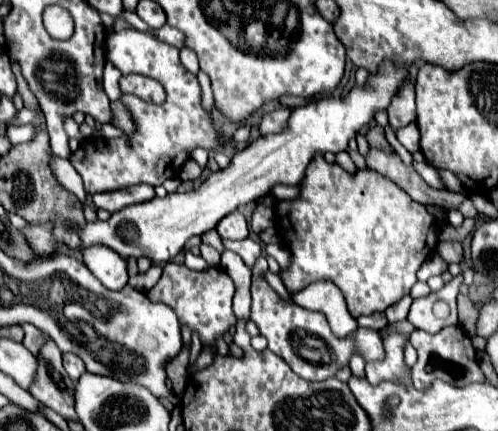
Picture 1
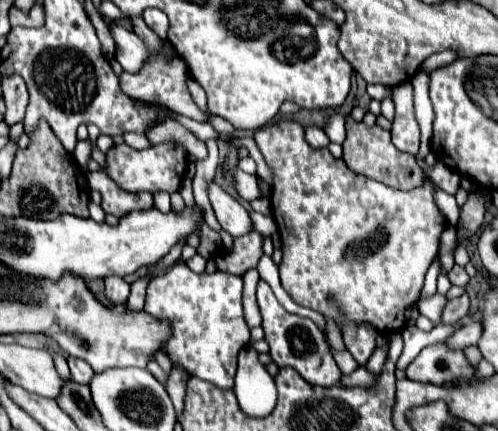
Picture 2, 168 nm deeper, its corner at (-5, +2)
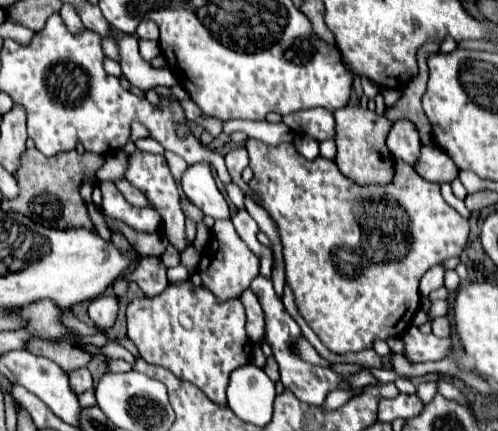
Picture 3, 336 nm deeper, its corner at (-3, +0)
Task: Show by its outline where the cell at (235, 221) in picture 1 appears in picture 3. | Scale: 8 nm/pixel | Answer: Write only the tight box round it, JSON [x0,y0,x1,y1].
[180,161,230,219]

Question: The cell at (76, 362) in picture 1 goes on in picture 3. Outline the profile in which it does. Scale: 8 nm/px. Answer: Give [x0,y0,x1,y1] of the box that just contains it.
[70,367,92,393]

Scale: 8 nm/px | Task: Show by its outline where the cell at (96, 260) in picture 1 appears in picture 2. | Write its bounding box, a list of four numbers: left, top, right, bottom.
[104,277,130,305]

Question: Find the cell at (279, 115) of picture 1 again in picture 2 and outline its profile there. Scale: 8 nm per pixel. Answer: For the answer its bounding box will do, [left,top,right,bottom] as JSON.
[254,121,446,333]

